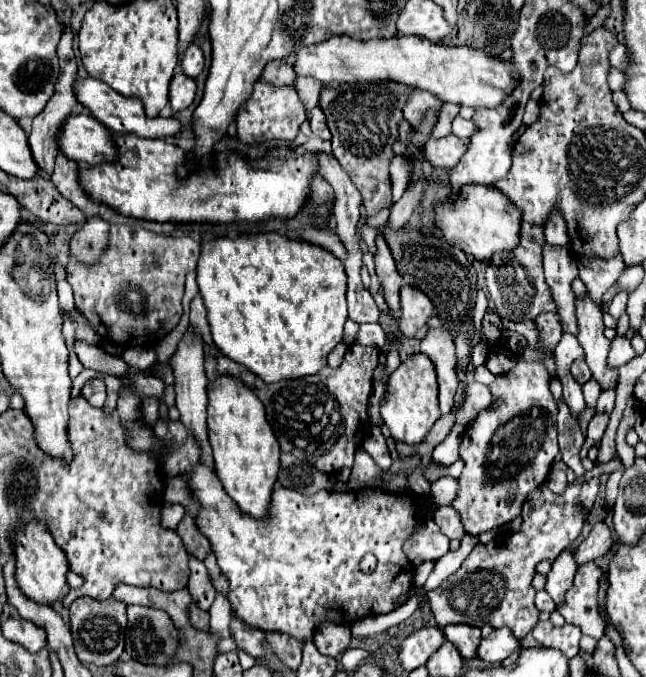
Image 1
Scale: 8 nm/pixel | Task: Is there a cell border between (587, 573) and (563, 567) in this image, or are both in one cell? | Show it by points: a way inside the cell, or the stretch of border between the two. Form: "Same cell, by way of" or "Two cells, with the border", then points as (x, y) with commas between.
Two cells, with the border (557, 607), (562, 607), (564, 605), (568, 590), (570, 590), (570, 588), (572, 588), (573, 586), (575, 573), (579, 567)

